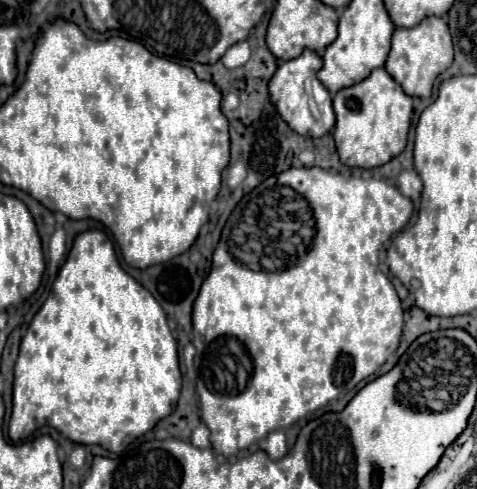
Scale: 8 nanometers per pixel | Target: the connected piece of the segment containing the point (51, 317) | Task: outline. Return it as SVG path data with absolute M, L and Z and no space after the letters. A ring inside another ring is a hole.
M86 231L74 239L52 293L32 319L14 367L14 407L8 435L22 441L40 427L54 427L80 445L100 445L122 453L134 439L168 417L180 395L178 345L158 301L118 263L114 245L104 231Z

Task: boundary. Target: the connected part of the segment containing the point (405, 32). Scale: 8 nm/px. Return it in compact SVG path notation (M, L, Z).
M426 17L418 27L396 29L392 35L392 51L386 61L386 71L402 85L410 97L430 97L434 81L454 61L452 35L444 19Z

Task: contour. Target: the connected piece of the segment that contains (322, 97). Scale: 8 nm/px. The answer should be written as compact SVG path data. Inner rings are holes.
M306 49L300 57L282 63L268 85L272 103L276 105L278 113L284 117L284 121L288 121L292 131L306 137L324 137L336 125L332 95L328 93L328 89L324 89L324 85L318 79L318 71L322 69L322 65L324 65L322 57Z

